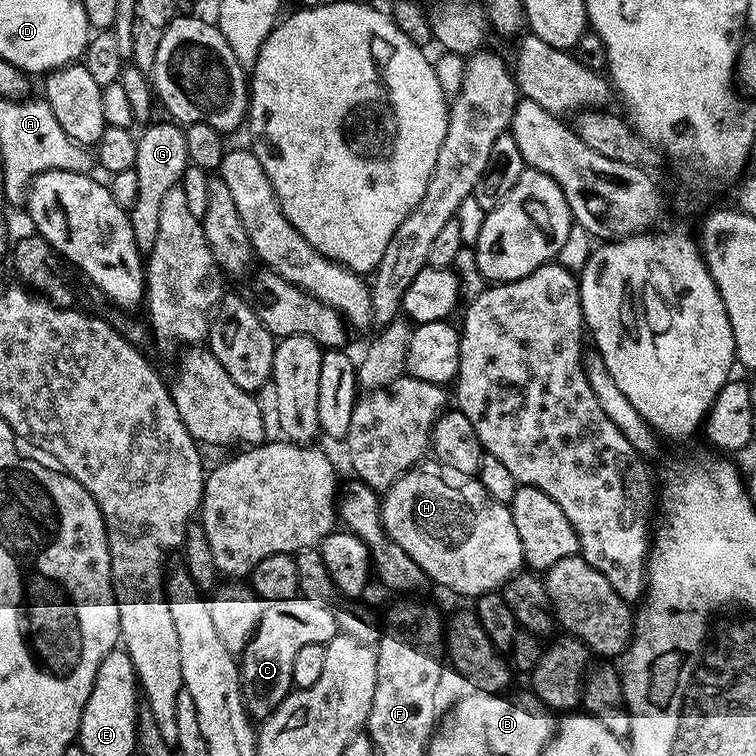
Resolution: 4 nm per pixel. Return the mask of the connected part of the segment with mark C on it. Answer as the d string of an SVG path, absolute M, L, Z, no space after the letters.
M301 594L285 600L273 600L265 607L250 642L238 656L240 689L244 695L244 709L249 716L271 716L272 711L293 691L294 654L298 654L302 646L325 645L338 634L336 612L326 605L324 600Z

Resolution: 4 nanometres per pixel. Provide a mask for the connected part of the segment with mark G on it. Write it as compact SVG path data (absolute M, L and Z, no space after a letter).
M175 122L156 123L149 123L141 131L145 132L136 136L138 158L135 170L138 176L138 194L128 212L128 217L134 230L134 242L142 254L154 250L154 238L158 238L158 213L162 210L162 198L166 190L177 187L183 181L184 172L189 166L184 128Z

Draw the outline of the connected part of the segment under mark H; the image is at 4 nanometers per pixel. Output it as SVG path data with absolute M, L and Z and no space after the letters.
M439 462L431 463L402 474L383 493L380 521L386 534L398 542L398 546L402 546L402 550L406 550L414 562L418 562L433 585L441 584L460 596L471 598L503 589L505 582L525 567L522 542L518 542L518 530L514 526L511 507L490 498L476 476L450 470L450 466Z

